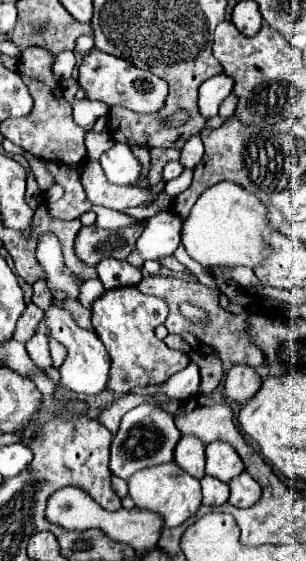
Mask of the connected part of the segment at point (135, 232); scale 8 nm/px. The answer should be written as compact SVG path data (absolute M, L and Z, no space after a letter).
M146 221L120 229L100 229L96 225L82 227L76 237L76 255L88 265L98 265L110 255L114 259L126 259L136 249L136 239L142 235L144 227Z

